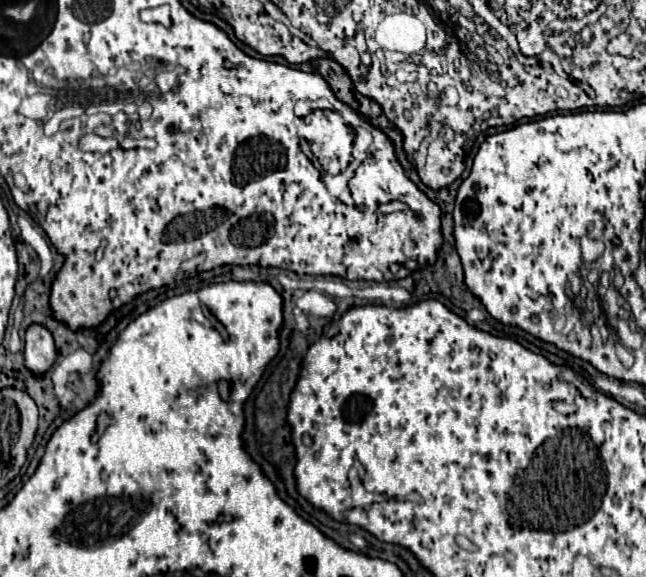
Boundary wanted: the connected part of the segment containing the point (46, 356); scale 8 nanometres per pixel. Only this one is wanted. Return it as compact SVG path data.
M29 324L25 332L25 366L33 374L41 376L51 368L55 358L57 352L51 332L43 324Z

